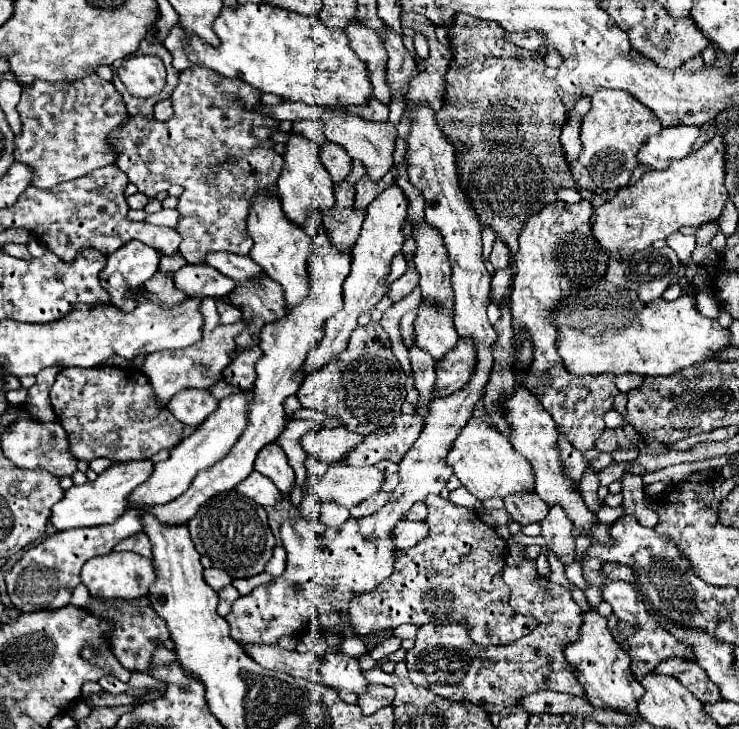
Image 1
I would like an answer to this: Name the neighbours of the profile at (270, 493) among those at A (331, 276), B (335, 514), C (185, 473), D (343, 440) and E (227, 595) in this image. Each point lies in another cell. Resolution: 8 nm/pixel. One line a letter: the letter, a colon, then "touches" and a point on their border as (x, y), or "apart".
A: touches (244, 478)
B: apart
C: apart
D: apart
E: apart

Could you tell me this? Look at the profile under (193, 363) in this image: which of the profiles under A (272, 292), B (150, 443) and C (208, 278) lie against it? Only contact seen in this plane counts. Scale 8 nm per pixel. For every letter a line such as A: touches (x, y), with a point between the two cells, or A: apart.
A: touches (242, 332)
B: touches (152, 389)
C: touches (214, 296)

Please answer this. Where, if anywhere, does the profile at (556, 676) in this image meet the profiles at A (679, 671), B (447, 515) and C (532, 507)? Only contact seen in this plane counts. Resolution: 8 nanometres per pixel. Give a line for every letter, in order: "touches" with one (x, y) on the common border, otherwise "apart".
A: apart
B: touches (508, 603)
C: apart

